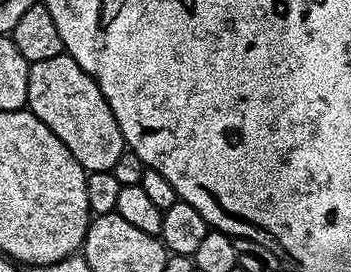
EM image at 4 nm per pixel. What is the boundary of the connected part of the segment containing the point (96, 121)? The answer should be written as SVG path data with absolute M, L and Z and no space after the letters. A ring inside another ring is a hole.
M59 53L54 59L33 61L28 67L28 103L27 108L78 159L78 163L88 173L98 171L112 172L120 156L126 152L124 136L110 111L110 103L94 83L94 79L67 53Z

